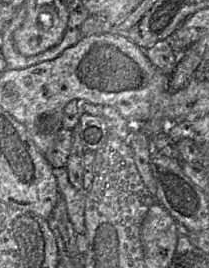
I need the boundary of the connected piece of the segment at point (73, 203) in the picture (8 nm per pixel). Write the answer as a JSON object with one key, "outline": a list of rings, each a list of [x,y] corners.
{"outline":[[[66,167],[53,169],[61,199],[65,202],[68,219],[77,234],[85,232],[84,209],[86,192],[77,190],[69,181]]]}

